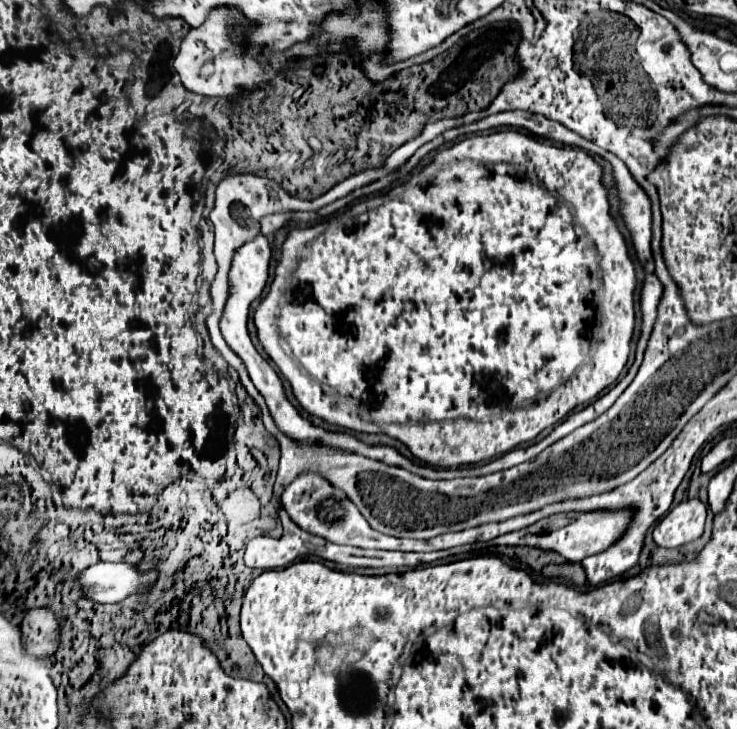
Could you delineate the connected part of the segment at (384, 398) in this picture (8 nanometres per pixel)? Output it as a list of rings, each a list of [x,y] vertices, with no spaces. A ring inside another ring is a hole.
[[[519,130],[465,138],[441,150],[435,160],[409,182],[387,192],[383,204],[369,206],[363,202],[357,214],[351,212],[351,216],[335,216],[311,228],[291,230],[279,250],[271,288],[253,314],[257,338],[267,356],[289,380],[295,400],[311,416],[331,426],[353,432],[387,434],[403,442],[421,462],[439,468],[459,468],[499,458],[515,446],[535,440],[545,428],[563,422],[577,406],[597,398],[619,378],[629,360],[635,328],[637,278],[625,236],[611,218],[609,192],[601,182],[601,174],[603,168],[581,148],[539,142]],[[597,306],[603,308],[603,315],[597,315]],[[593,316],[597,322],[603,317],[599,326],[603,334],[601,343],[595,342],[596,332],[592,336],[589,330]]]

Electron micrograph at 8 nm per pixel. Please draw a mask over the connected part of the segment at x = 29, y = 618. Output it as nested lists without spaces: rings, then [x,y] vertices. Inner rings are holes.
[[[47,608],[29,610],[21,622],[21,630],[23,630],[23,640],[33,640],[31,648],[33,656],[43,658],[55,652],[59,640],[59,624],[51,610]]]

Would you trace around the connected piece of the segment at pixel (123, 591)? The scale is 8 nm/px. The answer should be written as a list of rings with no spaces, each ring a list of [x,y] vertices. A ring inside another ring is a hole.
[[[97,562],[85,568],[77,580],[83,586],[87,598],[99,604],[113,604],[121,602],[129,594],[143,592],[143,588],[151,586],[155,578],[157,578],[155,570],[139,574],[139,570],[123,562],[119,564]]]

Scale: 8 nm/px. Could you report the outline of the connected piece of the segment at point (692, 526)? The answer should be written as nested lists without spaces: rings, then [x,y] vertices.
[[[683,500],[653,530],[653,540],[661,548],[679,548],[703,534],[707,506],[699,500]]]

